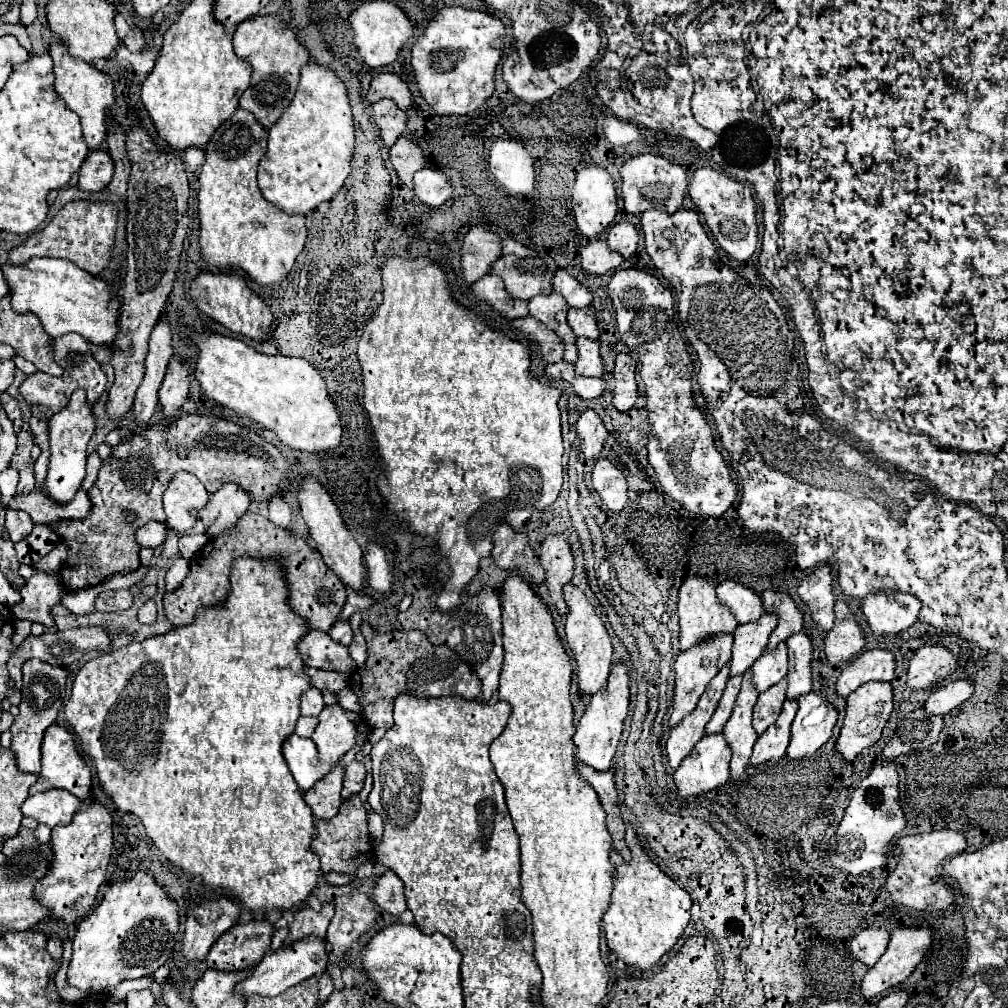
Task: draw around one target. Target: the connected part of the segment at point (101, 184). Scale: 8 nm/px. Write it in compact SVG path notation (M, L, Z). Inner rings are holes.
M92 150L80 168L78 188L88 194L96 194L108 186L112 172L114 172L114 166L108 152Z

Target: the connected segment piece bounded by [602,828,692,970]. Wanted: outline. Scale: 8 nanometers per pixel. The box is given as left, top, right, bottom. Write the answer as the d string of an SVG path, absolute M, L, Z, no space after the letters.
M626 828L626 844L632 852L630 864L626 864L614 850L610 854L610 862L614 866L614 892L602 918L604 932L608 948L618 956L618 960L640 970L650 970L684 934L690 922L692 898L646 856L634 828Z

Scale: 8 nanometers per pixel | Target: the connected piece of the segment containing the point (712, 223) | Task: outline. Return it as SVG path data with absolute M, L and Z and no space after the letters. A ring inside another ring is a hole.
M698 168L692 176L692 182L688 184L688 194L690 200L694 202L694 208L704 216L714 240L732 258L740 262L748 260L756 250L756 234L758 234L756 202L749 186L746 188L742 182L732 180L712 168Z

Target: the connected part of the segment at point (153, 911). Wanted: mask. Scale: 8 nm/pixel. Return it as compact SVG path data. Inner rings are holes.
M136 872L130 880L114 882L92 914L78 924L76 936L72 938L74 950L68 964L66 982L84 994L100 994L124 980L150 976L172 956L176 934L176 904L148 872Z

